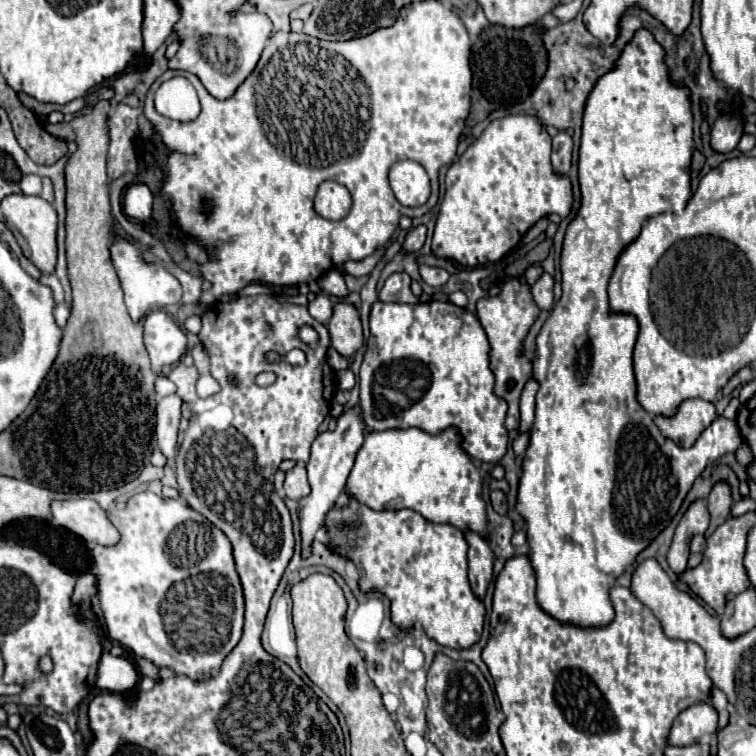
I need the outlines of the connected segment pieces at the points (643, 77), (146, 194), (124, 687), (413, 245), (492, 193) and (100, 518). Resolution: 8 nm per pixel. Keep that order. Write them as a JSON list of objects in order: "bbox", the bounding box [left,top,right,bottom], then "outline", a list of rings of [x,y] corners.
[{"bbox":[516,30,742,626],"outline":[[[640,30],[626,46],[616,68],[600,78],[584,110],[578,160],[582,204],[564,236],[560,256],[562,296],[536,336],[536,420],[530,428],[516,502],[516,510],[526,522],[538,606],[562,624],[608,626],[614,620],[610,586],[616,580],[616,570],[622,576],[654,536],[672,522],[702,470],[720,456],[736,452],[742,444],[736,422],[724,416],[718,416],[704,430],[694,450],[684,450],[660,434],[652,416],[636,400],[632,350],[638,320],[632,314],[614,314],[606,292],[618,256],[638,238],[642,224],[664,212],[680,212],[688,204],[692,196],[692,124],[688,90],[668,82],[664,50],[646,30]]]},{"bbox":[122,182,154,226],"outline":[[[134,182],[124,190],[122,200],[124,214],[136,222],[142,222],[144,226],[152,224],[152,204],[154,204],[154,192],[144,182]]]},{"bbox":[96,652,138,692],"outline":[[[108,652],[102,654],[100,664],[98,664],[98,678],[96,686],[100,690],[110,690],[110,692],[128,692],[136,688],[138,684],[138,672],[132,660],[124,656],[112,656]]]},{"bbox":[402,226,426,254],"outline":[[[416,226],[416,228],[412,228],[412,230],[408,232],[404,244],[402,244],[402,252],[406,252],[406,254],[416,254],[416,252],[422,248],[424,240],[426,240],[426,226]]]},{"bbox":[432,116,572,266],"outline":[[[504,116],[492,120],[490,126],[470,144],[470,148],[448,168],[446,172],[446,196],[440,204],[440,218],[436,218],[432,252],[438,258],[454,260],[462,266],[482,266],[488,262],[498,262],[508,254],[522,236],[540,218],[550,214],[560,214],[566,218],[572,208],[572,186],[568,176],[560,178],[552,174],[550,164],[552,138],[540,126],[534,116]]]},{"bbox":[50,500,120,546],"outline":[[[62,500],[50,506],[52,522],[62,526],[82,540],[102,546],[112,546],[120,540],[118,530],[108,522],[106,512],[94,500]]]}]

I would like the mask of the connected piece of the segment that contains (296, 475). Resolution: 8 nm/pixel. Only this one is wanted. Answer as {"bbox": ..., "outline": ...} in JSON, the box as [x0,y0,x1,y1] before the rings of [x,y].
{"bbox":[284,462,310,502],"outline":[[[298,462],[292,470],[286,472],[284,490],[286,490],[286,496],[288,496],[290,500],[296,500],[296,502],[310,494],[310,484],[308,484],[308,476],[306,476],[306,466],[304,466],[302,462]]]}

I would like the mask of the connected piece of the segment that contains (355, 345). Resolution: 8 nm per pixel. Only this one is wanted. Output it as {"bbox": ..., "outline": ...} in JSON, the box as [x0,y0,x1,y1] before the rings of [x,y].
{"bbox":[328,302,364,358],"outline":[[[346,302],[334,306],[334,316],[332,322],[328,322],[328,332],[332,348],[344,358],[352,358],[364,344],[358,310]]]}

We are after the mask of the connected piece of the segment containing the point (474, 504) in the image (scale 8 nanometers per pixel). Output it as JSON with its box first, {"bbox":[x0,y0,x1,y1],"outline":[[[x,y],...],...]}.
{"bbox":[346,428,490,538],"outline":[[[392,428],[392,430],[374,430],[366,434],[364,446],[356,454],[354,468],[346,482],[346,492],[352,494],[358,502],[364,502],[372,510],[396,510],[410,508],[422,514],[430,522],[452,524],[460,530],[470,530],[482,538],[490,536],[486,502],[482,498],[482,476],[468,452],[462,448],[462,436],[456,428],[446,428],[440,434],[428,434],[420,428]]]}

